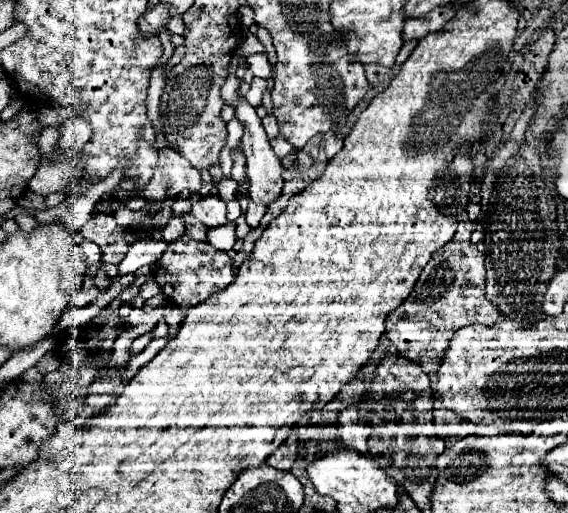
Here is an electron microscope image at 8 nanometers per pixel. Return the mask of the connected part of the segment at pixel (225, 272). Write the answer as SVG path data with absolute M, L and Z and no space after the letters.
M184 235L168 245L162 259L158 261L154 279L170 303L178 307L190 307L204 301L216 289L228 287L234 281L234 263L226 251L214 249L210 243L200 243Z

